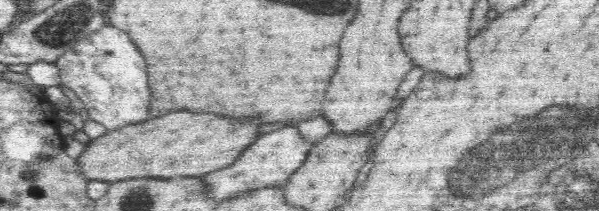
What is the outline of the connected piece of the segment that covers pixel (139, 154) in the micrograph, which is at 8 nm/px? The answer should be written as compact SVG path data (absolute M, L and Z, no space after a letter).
M169 112L165 116L153 120L141 121L135 124L107 131L103 136L91 139L87 148L77 158L78 170L83 178L89 180L102 180L114 183L119 180L133 178L181 178L187 176L201 176L219 168L233 164L249 144L255 142L259 122L233 122L217 114L191 114L191 112Z

